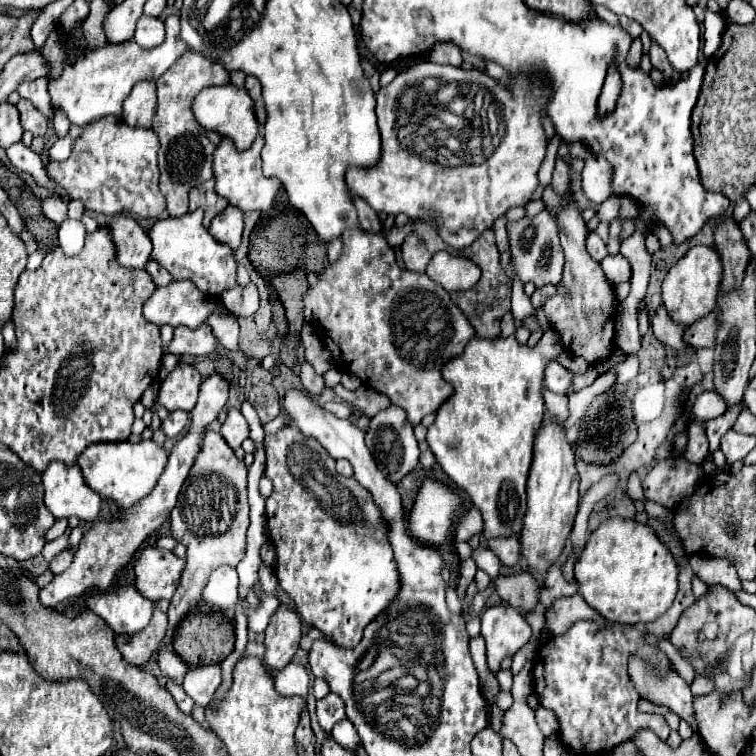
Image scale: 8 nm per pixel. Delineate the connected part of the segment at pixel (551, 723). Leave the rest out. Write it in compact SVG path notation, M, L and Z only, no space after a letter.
M545 707L537 709L535 717L537 717L537 725L545 737L553 737L553 739L559 737L559 721L549 709L545 709Z

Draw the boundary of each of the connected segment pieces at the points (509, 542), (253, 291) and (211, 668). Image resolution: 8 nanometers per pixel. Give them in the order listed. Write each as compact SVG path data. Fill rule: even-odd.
M517 535L513 537L499 537L499 539L489 539L489 549L501 559L503 565L515 565L521 559L521 545Z
M247 283L245 287L235 285L233 289L225 289L221 293L223 305L237 317L251 317L259 307L259 293L253 283Z
M201 665L189 667L183 689L197 705L209 705L217 687L221 685L221 665Z

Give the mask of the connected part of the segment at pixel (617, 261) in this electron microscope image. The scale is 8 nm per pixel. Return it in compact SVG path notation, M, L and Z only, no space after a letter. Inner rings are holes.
M621 253L607 255L601 261L601 267L603 267L603 273L611 285L619 285L619 283L625 283L631 279L631 265Z

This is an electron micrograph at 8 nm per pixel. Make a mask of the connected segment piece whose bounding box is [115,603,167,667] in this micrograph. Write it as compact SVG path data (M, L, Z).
M155 603L155 611L149 625L135 635L117 635L115 645L127 663L139 667L153 655L153 651L159 649L165 631L167 631L167 613L163 613Z

